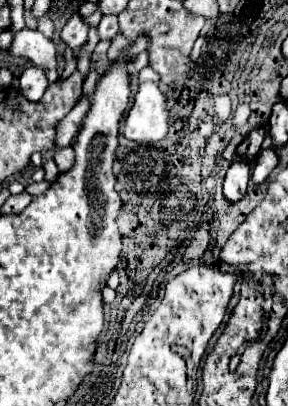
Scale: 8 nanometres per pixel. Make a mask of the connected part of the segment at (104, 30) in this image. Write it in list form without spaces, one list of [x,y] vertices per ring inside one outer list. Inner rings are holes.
[[[103,16],[101,22],[99,22],[99,26],[97,26],[99,40],[113,40],[117,32],[119,32],[117,16]]]

